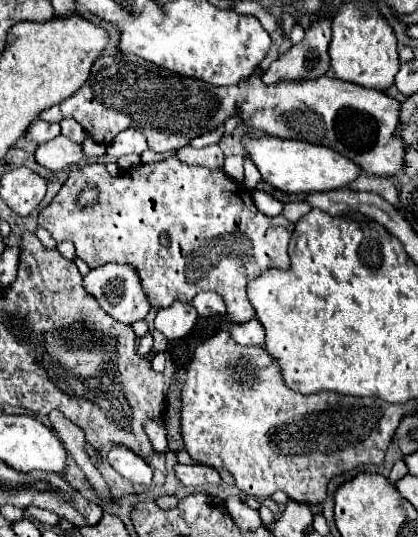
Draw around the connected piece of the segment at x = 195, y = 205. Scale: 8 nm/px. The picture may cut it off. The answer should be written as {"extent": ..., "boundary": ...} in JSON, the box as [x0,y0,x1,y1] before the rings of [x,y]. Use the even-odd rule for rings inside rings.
{"extent":[37,156,293,324],"boundary":[[[175,156],[155,164],[139,162],[117,178],[107,172],[105,164],[73,166],[59,194],[39,212],[37,222],[41,228],[49,230],[57,242],[71,240],[77,258],[81,258],[89,268],[99,268],[109,262],[133,266],[139,272],[143,292],[147,292],[145,296],[151,306],[167,308],[173,302],[191,302],[199,292],[211,290],[223,296],[227,320],[233,324],[249,322],[255,314],[247,296],[247,284],[265,270],[289,268],[287,246],[293,234],[293,222],[285,220],[281,214],[275,218],[261,214],[253,204],[251,192],[241,182],[231,180],[223,170],[189,166]],[[85,188],[95,188],[99,192],[91,208],[79,208],[79,194]],[[163,232],[171,234],[171,248],[161,244],[159,236]],[[239,240],[243,240],[243,246],[235,250]]]}

